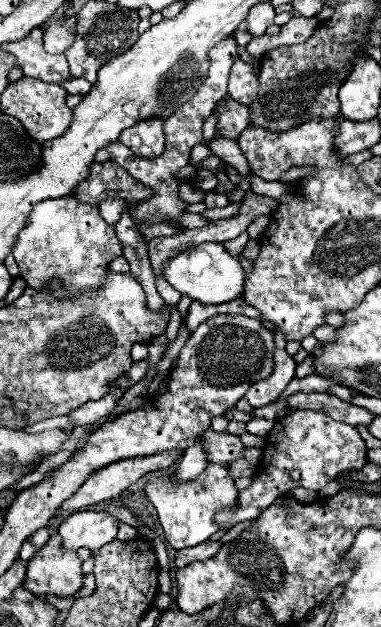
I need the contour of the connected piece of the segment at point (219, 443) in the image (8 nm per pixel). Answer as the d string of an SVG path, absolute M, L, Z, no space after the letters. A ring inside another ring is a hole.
M208 428L198 436L198 440L200 444L204 444L204 454L208 454L208 462L232 464L234 460L242 458L244 444L240 442L238 436Z

